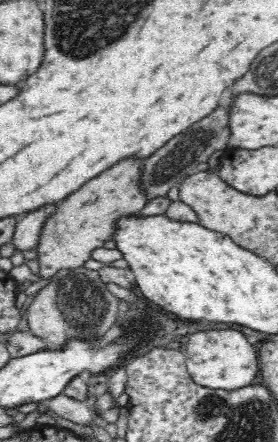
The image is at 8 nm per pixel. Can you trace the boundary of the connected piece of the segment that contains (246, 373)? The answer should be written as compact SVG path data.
M208 329L192 333L185 344L187 370L192 379L205 388L233 390L251 384L258 373L256 345L250 345L236 329Z

